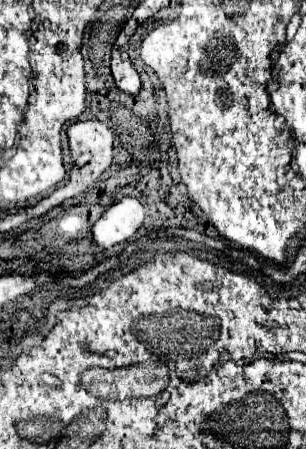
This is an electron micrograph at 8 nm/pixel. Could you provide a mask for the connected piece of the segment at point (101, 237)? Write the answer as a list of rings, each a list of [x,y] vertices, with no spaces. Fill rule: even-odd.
[[[122,198],[94,222],[94,242],[102,248],[112,248],[128,240],[140,228],[146,214],[148,206],[144,206],[138,198]]]

